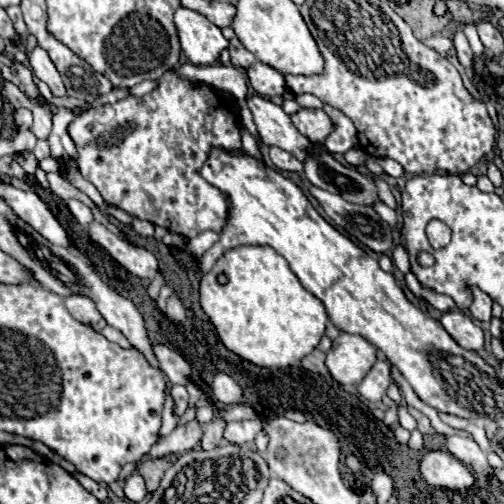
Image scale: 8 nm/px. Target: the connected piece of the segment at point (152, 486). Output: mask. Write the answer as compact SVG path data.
M162 457L162 459L148 459L144 463L138 465L138 473L144 477L146 481L146 487L148 487L148 493L154 493L164 477L164 473L172 467L172 461L174 457Z

